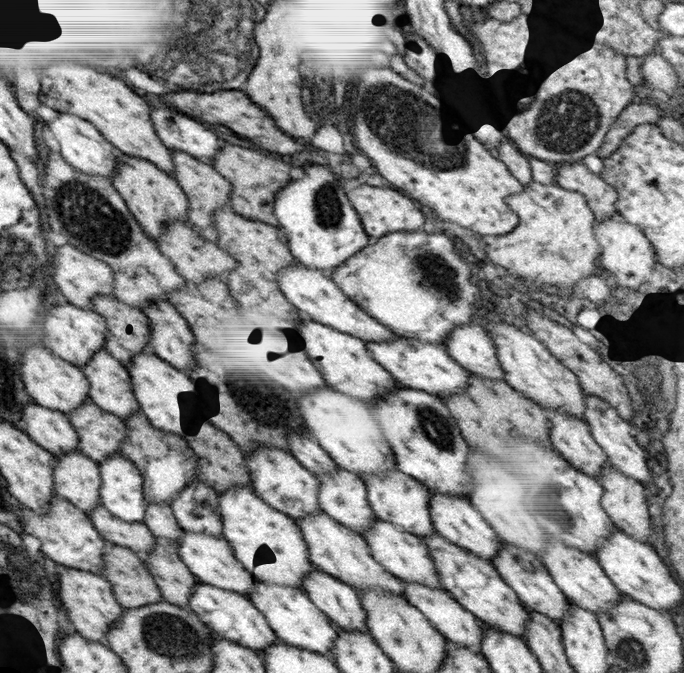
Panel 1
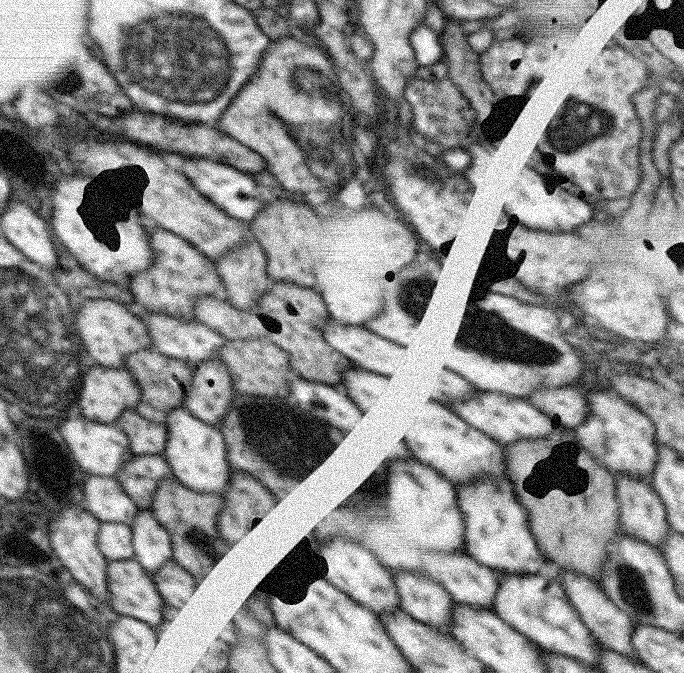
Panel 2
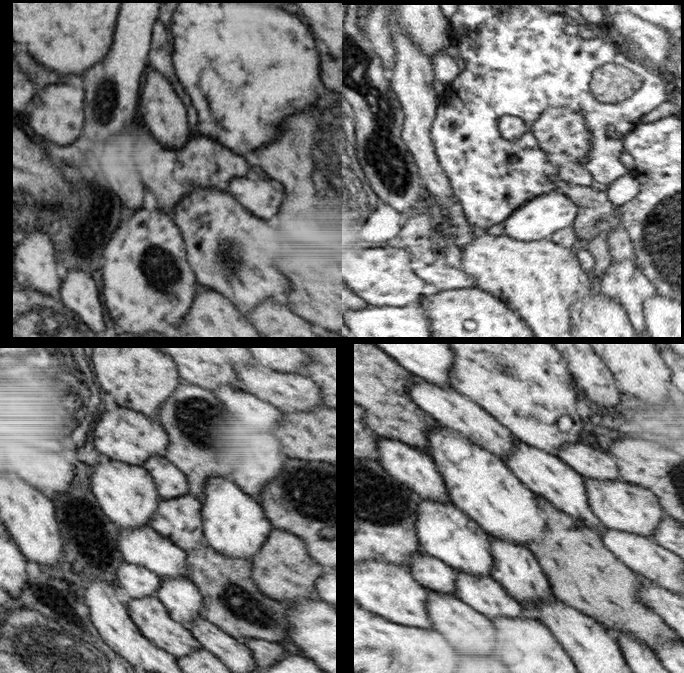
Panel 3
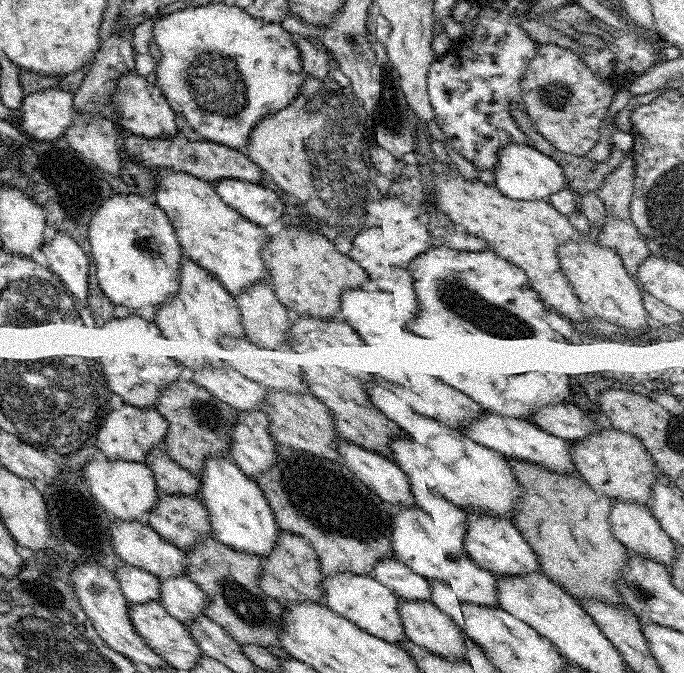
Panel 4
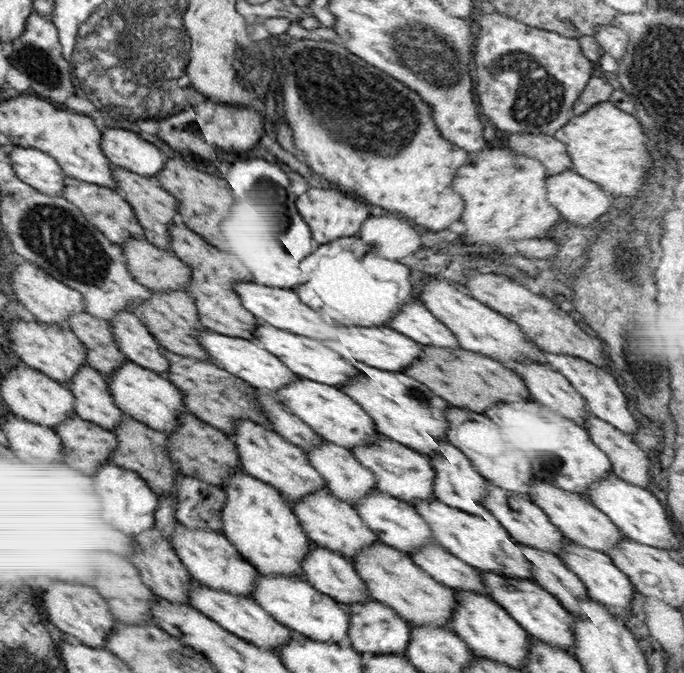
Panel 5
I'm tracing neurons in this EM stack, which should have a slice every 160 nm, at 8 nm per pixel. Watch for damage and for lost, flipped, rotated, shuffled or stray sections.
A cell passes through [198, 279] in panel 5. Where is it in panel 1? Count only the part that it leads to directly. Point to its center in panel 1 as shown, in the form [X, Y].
[262, 251]

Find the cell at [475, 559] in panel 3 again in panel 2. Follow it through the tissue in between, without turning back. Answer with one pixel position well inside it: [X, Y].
[426, 508]

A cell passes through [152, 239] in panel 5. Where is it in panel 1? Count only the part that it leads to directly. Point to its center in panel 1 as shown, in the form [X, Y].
[207, 190]

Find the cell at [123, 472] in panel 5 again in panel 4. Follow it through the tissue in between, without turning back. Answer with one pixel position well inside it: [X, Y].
[181, 598]

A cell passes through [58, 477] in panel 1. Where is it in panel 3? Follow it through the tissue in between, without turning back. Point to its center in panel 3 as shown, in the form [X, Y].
[139, 581]

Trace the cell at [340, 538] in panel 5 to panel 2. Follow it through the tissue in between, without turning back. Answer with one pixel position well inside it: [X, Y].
[438, 656]

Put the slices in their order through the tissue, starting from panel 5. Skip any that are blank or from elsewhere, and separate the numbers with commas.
5, 1, 2, 4, 3

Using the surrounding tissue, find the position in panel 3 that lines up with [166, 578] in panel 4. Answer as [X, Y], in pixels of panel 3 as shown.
[147, 564]

